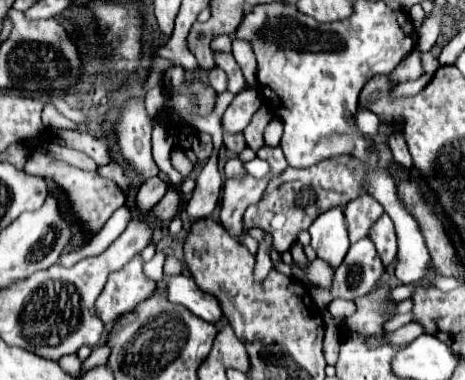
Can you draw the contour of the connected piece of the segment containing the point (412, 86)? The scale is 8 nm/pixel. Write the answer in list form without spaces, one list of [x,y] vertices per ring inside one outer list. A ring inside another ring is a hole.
[[[422,75],[420,79],[416,79],[416,81],[408,81],[408,83],[398,83],[396,87],[394,87],[394,97],[404,97],[404,95],[414,95],[414,93],[418,93],[424,85],[428,85],[428,81],[430,81],[430,75]]]

